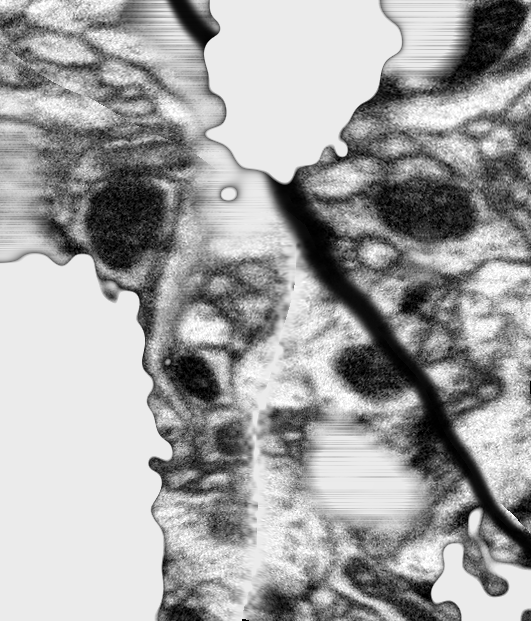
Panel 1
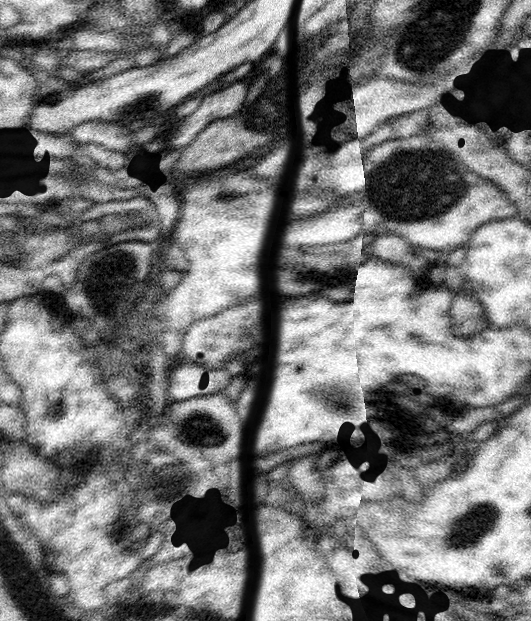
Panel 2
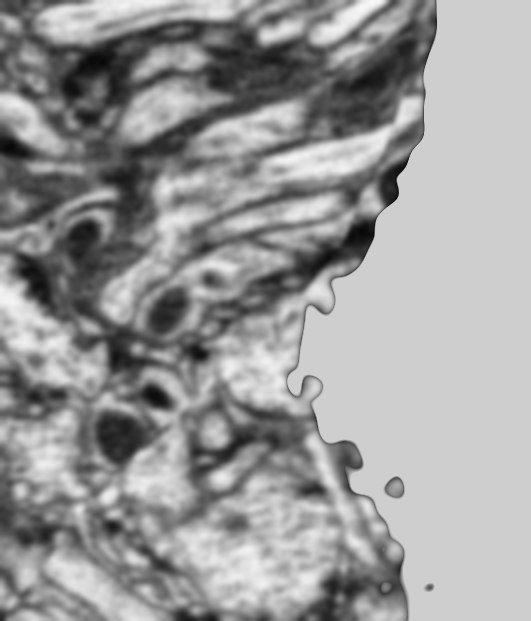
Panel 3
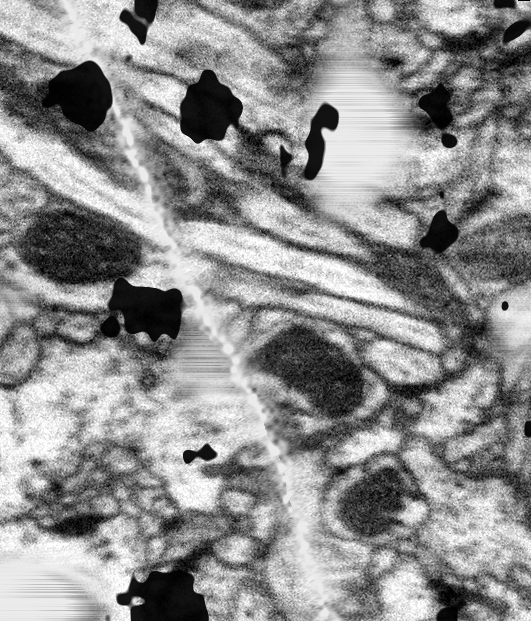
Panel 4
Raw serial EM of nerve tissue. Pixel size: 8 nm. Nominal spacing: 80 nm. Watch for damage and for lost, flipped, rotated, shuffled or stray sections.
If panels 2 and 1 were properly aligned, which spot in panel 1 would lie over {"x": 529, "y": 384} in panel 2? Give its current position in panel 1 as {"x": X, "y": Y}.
{"x": 491, "y": 400}

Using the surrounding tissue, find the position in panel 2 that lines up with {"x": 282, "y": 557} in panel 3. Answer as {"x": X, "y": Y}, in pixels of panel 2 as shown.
{"x": 278, "y": 610}

